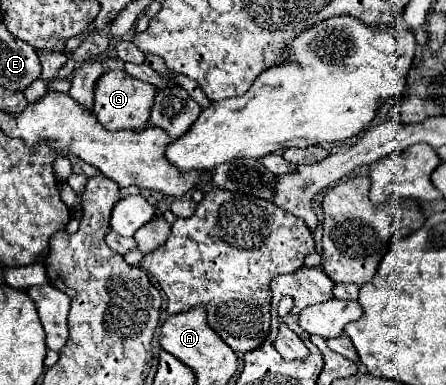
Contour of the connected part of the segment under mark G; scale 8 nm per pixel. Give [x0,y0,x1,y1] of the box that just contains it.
[92,70,156,130]

